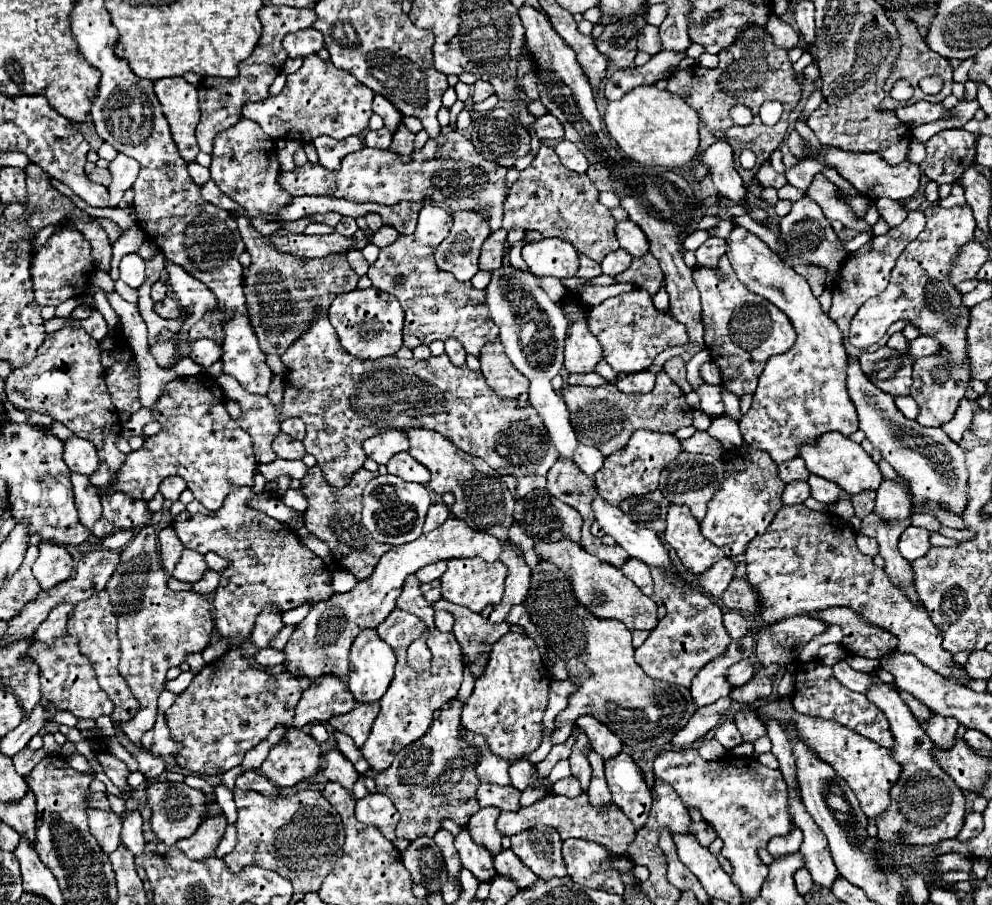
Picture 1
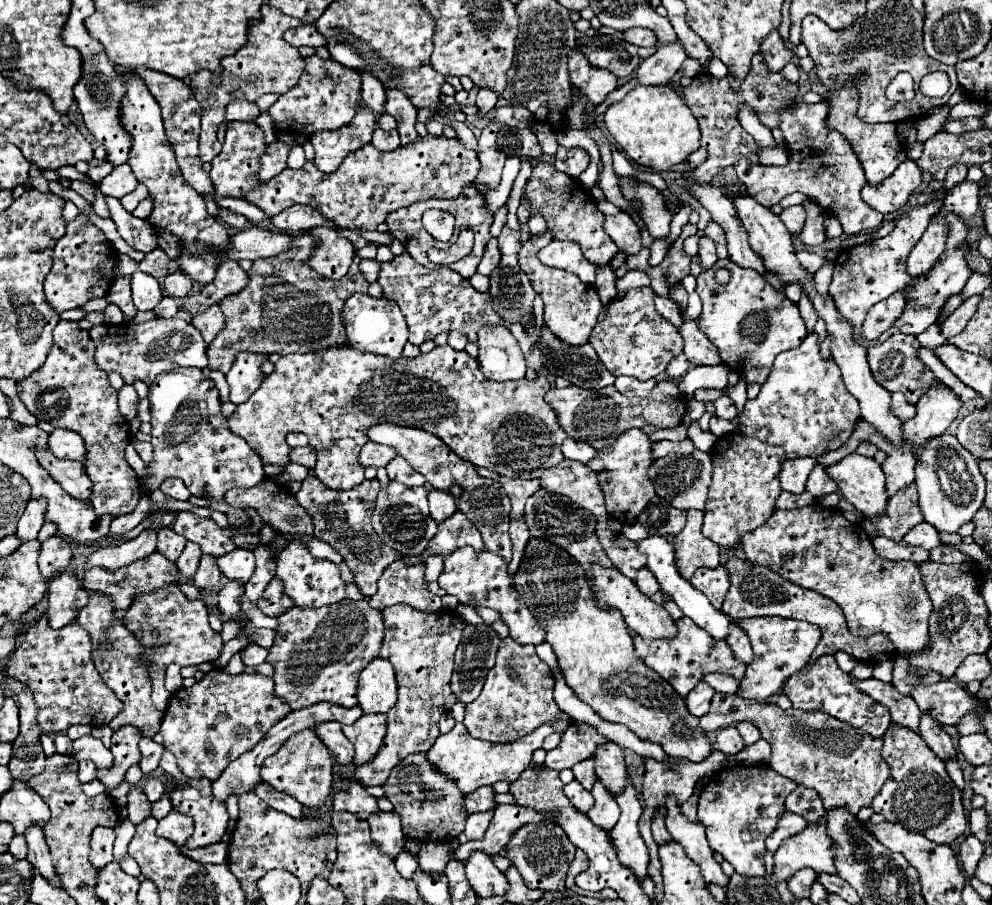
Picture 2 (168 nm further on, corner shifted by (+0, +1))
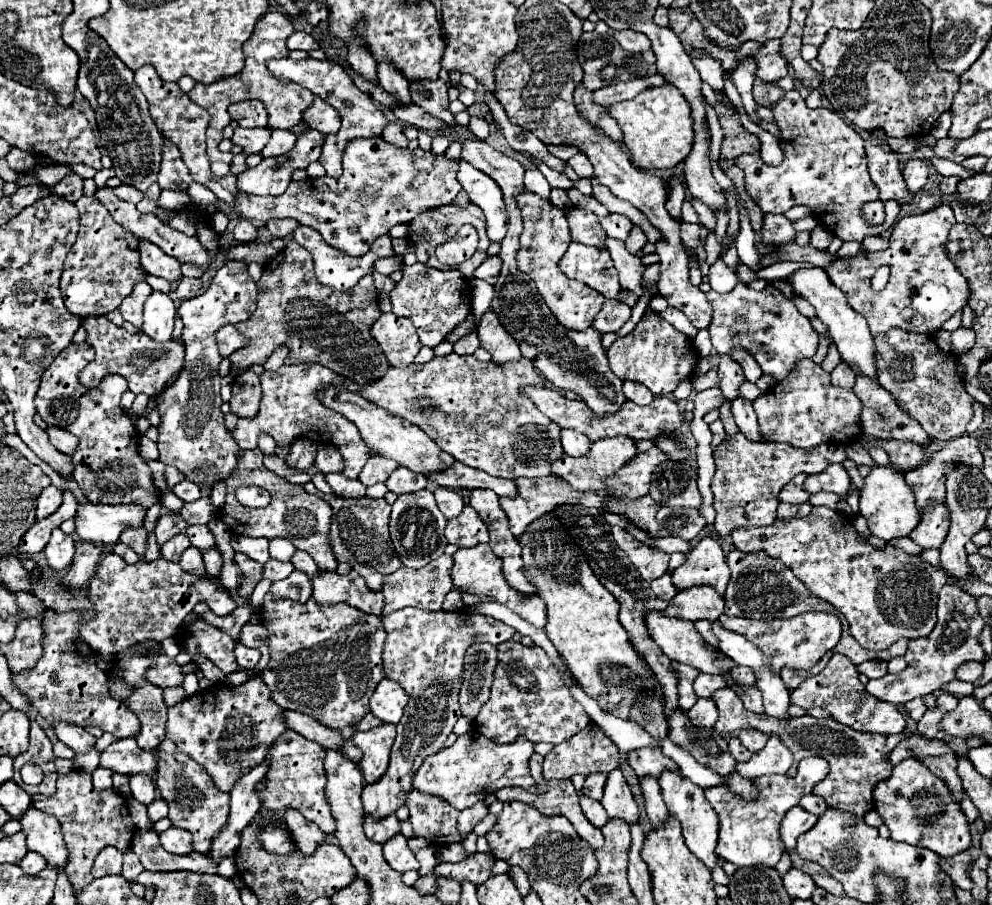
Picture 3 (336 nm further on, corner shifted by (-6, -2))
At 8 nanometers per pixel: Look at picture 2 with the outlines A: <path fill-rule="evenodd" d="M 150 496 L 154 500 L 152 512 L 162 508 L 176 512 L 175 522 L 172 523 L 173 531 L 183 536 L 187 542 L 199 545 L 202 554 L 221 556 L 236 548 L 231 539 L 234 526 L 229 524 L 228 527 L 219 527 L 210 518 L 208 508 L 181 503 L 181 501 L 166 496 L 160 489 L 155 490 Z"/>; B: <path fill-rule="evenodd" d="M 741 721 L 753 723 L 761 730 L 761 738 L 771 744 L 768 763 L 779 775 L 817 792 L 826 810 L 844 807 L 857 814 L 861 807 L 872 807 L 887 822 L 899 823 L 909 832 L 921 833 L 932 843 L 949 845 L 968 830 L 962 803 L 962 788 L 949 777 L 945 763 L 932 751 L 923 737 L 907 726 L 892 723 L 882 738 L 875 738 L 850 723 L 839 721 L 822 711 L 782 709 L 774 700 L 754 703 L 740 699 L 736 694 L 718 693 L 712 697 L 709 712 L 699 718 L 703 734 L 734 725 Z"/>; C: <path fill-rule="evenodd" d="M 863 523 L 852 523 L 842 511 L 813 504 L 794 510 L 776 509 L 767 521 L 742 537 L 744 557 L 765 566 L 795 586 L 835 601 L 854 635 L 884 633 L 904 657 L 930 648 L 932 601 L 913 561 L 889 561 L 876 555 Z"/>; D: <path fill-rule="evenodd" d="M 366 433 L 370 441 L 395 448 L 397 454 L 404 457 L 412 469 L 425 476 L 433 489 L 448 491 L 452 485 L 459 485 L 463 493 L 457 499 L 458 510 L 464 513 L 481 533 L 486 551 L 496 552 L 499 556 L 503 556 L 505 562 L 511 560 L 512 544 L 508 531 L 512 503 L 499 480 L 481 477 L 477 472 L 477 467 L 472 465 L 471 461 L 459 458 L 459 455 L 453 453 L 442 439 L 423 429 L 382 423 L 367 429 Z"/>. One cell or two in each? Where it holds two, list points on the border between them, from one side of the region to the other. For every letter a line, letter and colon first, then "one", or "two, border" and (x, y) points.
A: two, border (176, 512), (179, 510), (191, 510), (209, 518)
B: two, border (882, 738), (880, 755), (890, 772), (870, 805)
C: one
D: one

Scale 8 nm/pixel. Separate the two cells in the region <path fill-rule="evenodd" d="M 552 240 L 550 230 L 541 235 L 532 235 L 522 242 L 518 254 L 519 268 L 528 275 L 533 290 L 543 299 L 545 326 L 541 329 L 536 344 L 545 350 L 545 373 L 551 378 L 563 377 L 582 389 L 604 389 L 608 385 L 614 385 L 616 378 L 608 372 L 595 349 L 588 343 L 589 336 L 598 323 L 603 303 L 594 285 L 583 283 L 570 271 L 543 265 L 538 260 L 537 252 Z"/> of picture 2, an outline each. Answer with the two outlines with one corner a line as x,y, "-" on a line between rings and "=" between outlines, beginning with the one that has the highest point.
550,230
541,235
532,235
527,241
522,242
518,254
519,268
528,275
533,290
541,295
544,304
544,325
558,337
563,344
581,347
589,342
589,336
598,323
599,312
602,312
603,303
597,294
594,285
587,285
579,280
570,271
552,268
543,265
538,260
537,252
553,240
=
544,326
536,344
544,347
545,373
549,377
563,377
582,389
599,390
614,385
615,376
608,372
590,343
578,348
563,344

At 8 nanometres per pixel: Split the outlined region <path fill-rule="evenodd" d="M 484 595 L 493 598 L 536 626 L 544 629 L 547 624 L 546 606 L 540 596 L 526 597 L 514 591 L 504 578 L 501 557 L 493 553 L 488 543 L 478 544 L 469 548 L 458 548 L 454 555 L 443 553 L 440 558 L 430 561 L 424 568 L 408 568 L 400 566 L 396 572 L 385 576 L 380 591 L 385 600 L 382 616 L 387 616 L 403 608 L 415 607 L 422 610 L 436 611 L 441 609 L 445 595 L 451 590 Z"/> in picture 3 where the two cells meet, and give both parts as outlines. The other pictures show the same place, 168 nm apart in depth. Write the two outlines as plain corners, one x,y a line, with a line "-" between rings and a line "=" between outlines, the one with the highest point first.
488,543
478,544
469,548
458,548
453,555
454,566
451,570
451,579
455,589
469,594
484,595
493,598
494,602
500,602
509,609
524,618
527,622
536,626
536,629
544,629
547,624
546,606
540,596
526,597
520,592
514,591
504,578
502,572
501,557
493,553
=
443,553
440,558
424,565
424,568
408,568
401,565
396,572
389,574
389,576
385,576
380,589
385,600
382,616
387,616
392,612
408,607
432,611
441,609
445,595
455,589
455,585
453,585
450,576
453,566
453,555

